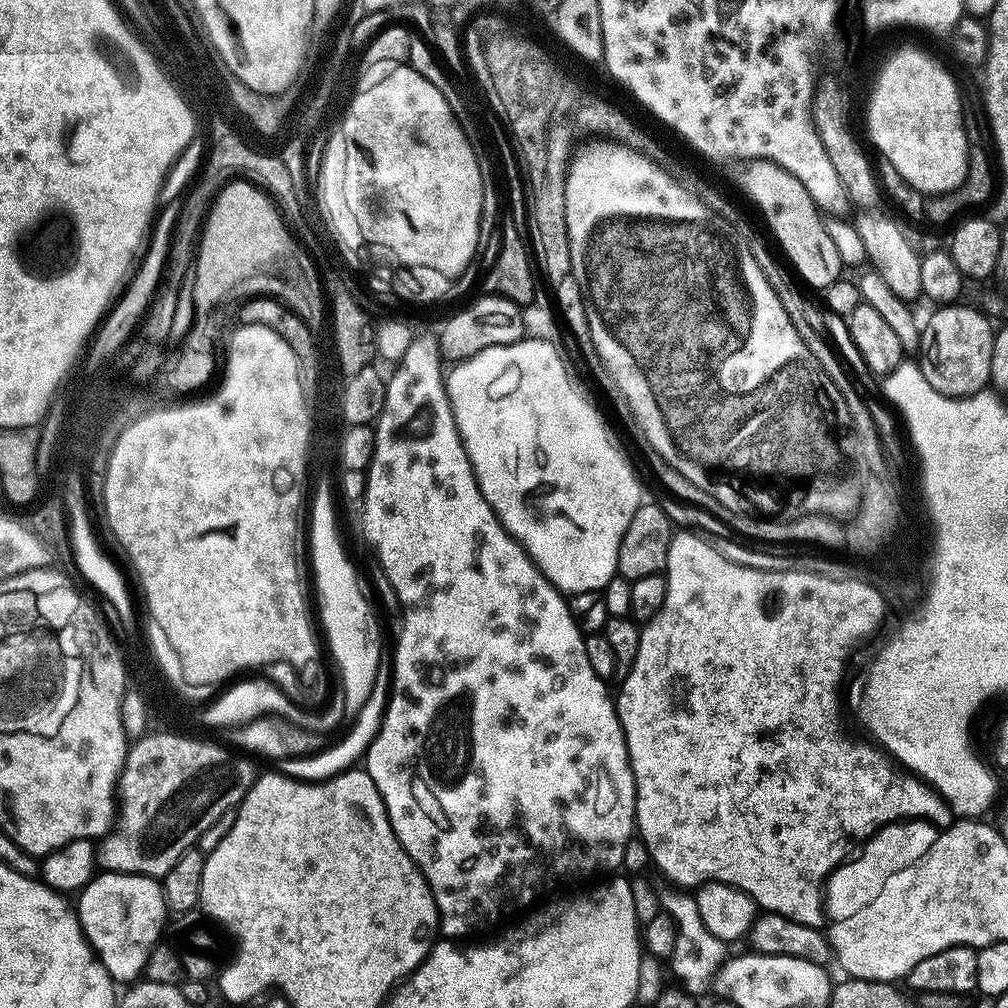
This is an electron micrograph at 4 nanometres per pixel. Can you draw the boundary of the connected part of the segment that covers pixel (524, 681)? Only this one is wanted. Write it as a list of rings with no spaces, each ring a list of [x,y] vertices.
[[[366,470],[366,473],[367,484],[362,499],[364,536],[376,551],[376,560],[389,586],[396,591],[397,602],[405,608],[400,637],[396,640],[396,653],[392,656],[390,695],[384,710],[384,721],[367,749],[366,770],[370,778],[374,778],[374,786],[378,786],[378,794],[382,794],[382,802],[398,842],[406,854],[410,854],[434,894],[434,902],[440,911],[439,935],[460,938],[456,936],[480,932],[519,908],[527,909],[535,905],[543,892],[550,891],[563,880],[591,881],[615,873],[623,865],[626,842],[633,840],[636,828],[634,774],[630,770],[628,747],[616,716],[616,705],[610,692],[608,696],[609,685],[598,678],[590,667],[584,636],[570,614],[567,599],[537,570],[536,563],[525,554],[523,546],[500,525],[494,510],[486,498],[482,498],[478,482],[470,480],[468,474],[468,486],[460,490],[460,500],[438,500],[430,490],[410,492],[410,506],[408,500],[404,500],[402,514],[402,500],[394,500],[394,482],[390,484],[388,480],[378,480],[388,476],[380,476],[376,470]]]

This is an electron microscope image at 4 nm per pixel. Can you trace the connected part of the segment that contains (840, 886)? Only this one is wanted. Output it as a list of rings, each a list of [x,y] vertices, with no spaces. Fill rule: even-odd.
[[[909,818],[888,824],[873,834],[851,859],[834,869],[828,877],[822,892],[827,919],[832,924],[844,924],[844,921],[853,920],[853,916],[859,916],[862,911],[868,911],[888,880],[900,874],[910,860],[928,850],[930,840],[935,838],[937,831],[935,824],[929,824],[923,818]]]

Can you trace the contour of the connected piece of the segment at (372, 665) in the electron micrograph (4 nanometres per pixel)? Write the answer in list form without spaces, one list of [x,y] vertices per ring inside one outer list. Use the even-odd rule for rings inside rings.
[[[319,491],[315,519],[310,523],[312,572],[316,575],[315,603],[318,605],[322,635],[338,669],[338,683],[344,694],[344,715],[354,718],[362,710],[362,706],[366,706],[366,698],[370,698],[374,690],[376,675],[382,670],[382,640],[374,640],[374,622],[378,618],[375,613],[370,613],[372,604],[364,597],[362,582],[354,582],[358,569],[348,561],[348,556],[344,553],[344,544],[336,529],[336,512],[332,509],[332,500],[333,491]]]

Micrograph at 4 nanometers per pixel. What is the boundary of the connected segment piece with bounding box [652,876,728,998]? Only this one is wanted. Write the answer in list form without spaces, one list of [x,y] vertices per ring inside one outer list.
[[[663,877],[656,878],[656,880],[653,879],[652,885],[656,889],[657,900],[660,901],[661,909],[674,918],[678,930],[677,941],[668,963],[685,992],[697,998],[703,997],[702,994],[708,990],[710,992],[715,985],[716,975],[728,956],[727,945],[725,941],[715,938],[714,934],[711,934],[710,930],[703,925],[702,918],[699,917],[698,904],[691,893]]]

